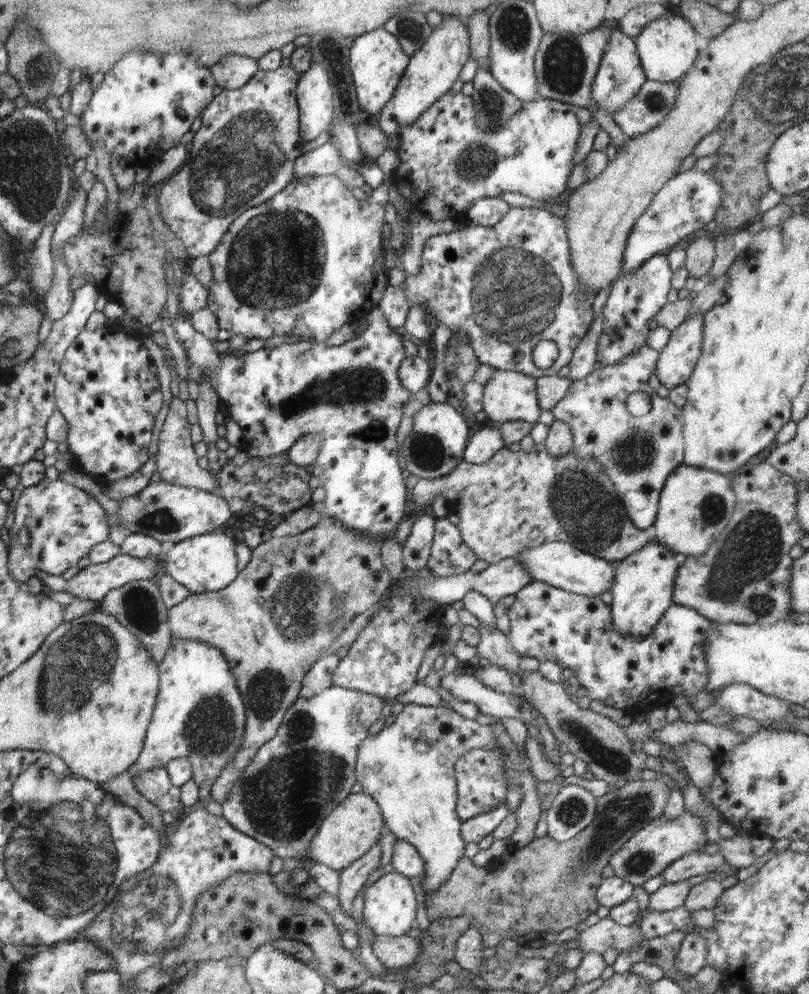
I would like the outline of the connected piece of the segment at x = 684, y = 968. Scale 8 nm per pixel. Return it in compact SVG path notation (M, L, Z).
M698 932L688 933L681 942L680 949L674 959L677 972L694 977L706 966L707 942Z

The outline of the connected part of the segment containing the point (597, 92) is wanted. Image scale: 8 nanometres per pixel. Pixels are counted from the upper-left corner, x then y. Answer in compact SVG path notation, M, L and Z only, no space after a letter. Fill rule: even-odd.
M618 26L609 34L606 46L596 76L593 78L590 94L596 111L600 108L600 110L606 110L608 114L613 114L622 110L626 103L639 93L640 87L647 78L635 41L620 31Z

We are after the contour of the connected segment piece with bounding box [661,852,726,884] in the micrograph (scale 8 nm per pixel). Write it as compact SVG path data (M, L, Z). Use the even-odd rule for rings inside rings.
M693 852L675 860L665 868L661 876L664 878L664 883L681 883L698 874L707 875L715 872L724 862L726 862L725 858L718 852L714 855Z

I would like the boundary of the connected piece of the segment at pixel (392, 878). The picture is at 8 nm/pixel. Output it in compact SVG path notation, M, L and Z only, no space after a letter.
M399 872L383 874L365 891L363 922L371 928L374 935L399 937L405 935L410 928L416 927L416 896L408 877Z

